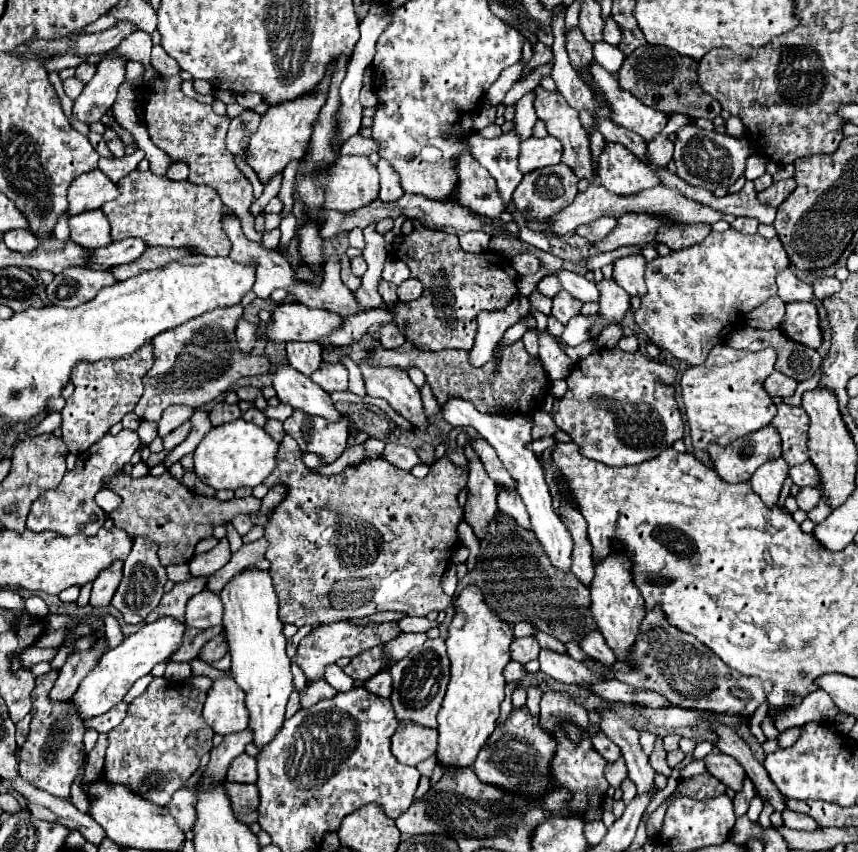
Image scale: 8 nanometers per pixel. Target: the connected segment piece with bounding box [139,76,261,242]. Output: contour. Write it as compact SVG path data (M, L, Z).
M157 76L147 86L143 84L139 90L143 122L147 132L157 148L161 148L173 162L189 164L189 182L191 184L207 184L213 186L225 206L235 210L241 218L241 228L249 240L259 242L261 234L253 230L253 216L247 212L253 202L253 186L239 172L233 162L233 154L225 148L225 134L229 126L227 116L217 116L209 104L201 104L195 98L189 98L181 92L181 76Z

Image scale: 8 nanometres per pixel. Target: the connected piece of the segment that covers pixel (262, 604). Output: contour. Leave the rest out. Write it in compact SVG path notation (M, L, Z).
M245 568L233 576L231 582L227 582L227 586L221 590L221 600L223 628L231 654L231 674L245 692L249 730L253 732L253 744L257 750L261 750L281 730L289 694L295 688L291 676L291 660L285 652L287 638L283 636L283 624L277 616L277 596L269 572Z

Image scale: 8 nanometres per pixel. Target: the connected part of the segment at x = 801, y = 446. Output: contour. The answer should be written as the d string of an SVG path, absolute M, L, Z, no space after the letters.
M779 404L777 406L777 416L771 422L783 442L783 460L789 466L801 464L809 460L809 450L807 450L807 428L809 428L809 418L803 408Z

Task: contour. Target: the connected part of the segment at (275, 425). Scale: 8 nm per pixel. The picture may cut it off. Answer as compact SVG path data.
M267 420L265 432L267 432L275 442L281 442L281 440L285 438L285 430L283 430L283 424L281 424L279 420Z

